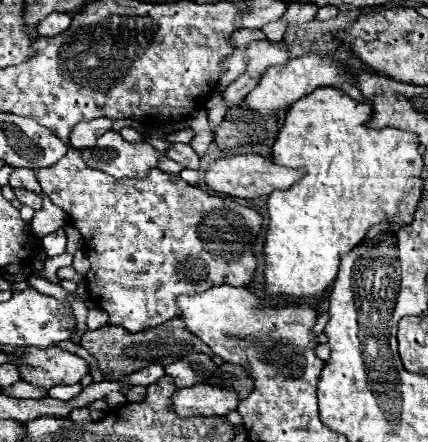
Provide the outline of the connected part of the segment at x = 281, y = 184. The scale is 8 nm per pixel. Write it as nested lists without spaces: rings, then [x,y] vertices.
[[[236,154],[236,156],[216,158],[204,172],[204,180],[206,186],[218,194],[236,196],[236,198],[258,198],[258,196],[268,196],[274,190],[290,188],[296,180],[300,180],[302,174],[304,174],[302,170],[278,166],[258,154]]]

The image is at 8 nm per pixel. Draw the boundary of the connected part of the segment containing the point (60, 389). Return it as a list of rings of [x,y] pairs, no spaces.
[[[72,384],[72,386],[54,386],[48,390],[48,396],[52,398],[58,398],[58,400],[72,400],[76,394],[82,392],[82,386],[80,384]]]

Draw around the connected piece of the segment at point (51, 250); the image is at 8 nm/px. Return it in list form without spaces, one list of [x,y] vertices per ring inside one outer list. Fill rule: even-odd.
[[[64,230],[48,234],[40,242],[42,242],[48,256],[60,256],[60,254],[66,252],[66,234],[64,234]]]

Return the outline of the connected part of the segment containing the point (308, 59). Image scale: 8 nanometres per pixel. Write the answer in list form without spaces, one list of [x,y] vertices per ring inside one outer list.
[[[308,54],[308,56],[300,56],[300,58],[292,58],[288,60],[284,66],[270,66],[258,86],[244,98],[244,106],[248,110],[252,110],[256,116],[268,116],[268,114],[280,114],[286,112],[296,100],[300,100],[302,96],[310,94],[312,90],[320,88],[320,86],[332,86],[342,90],[344,94],[348,94],[350,98],[364,102],[364,96],[360,90],[356,90],[354,80],[346,74],[346,68],[338,64],[338,58],[334,56],[316,56],[316,54]]]

